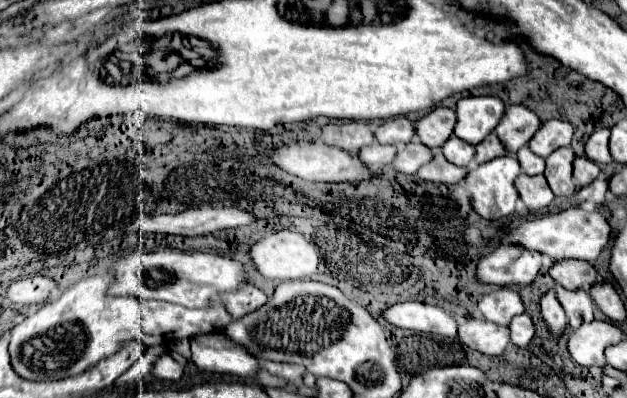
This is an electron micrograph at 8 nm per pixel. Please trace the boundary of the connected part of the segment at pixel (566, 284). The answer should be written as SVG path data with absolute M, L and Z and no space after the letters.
M559 260L553 262L549 274L563 288L589 288L597 282L597 270L585 260Z

